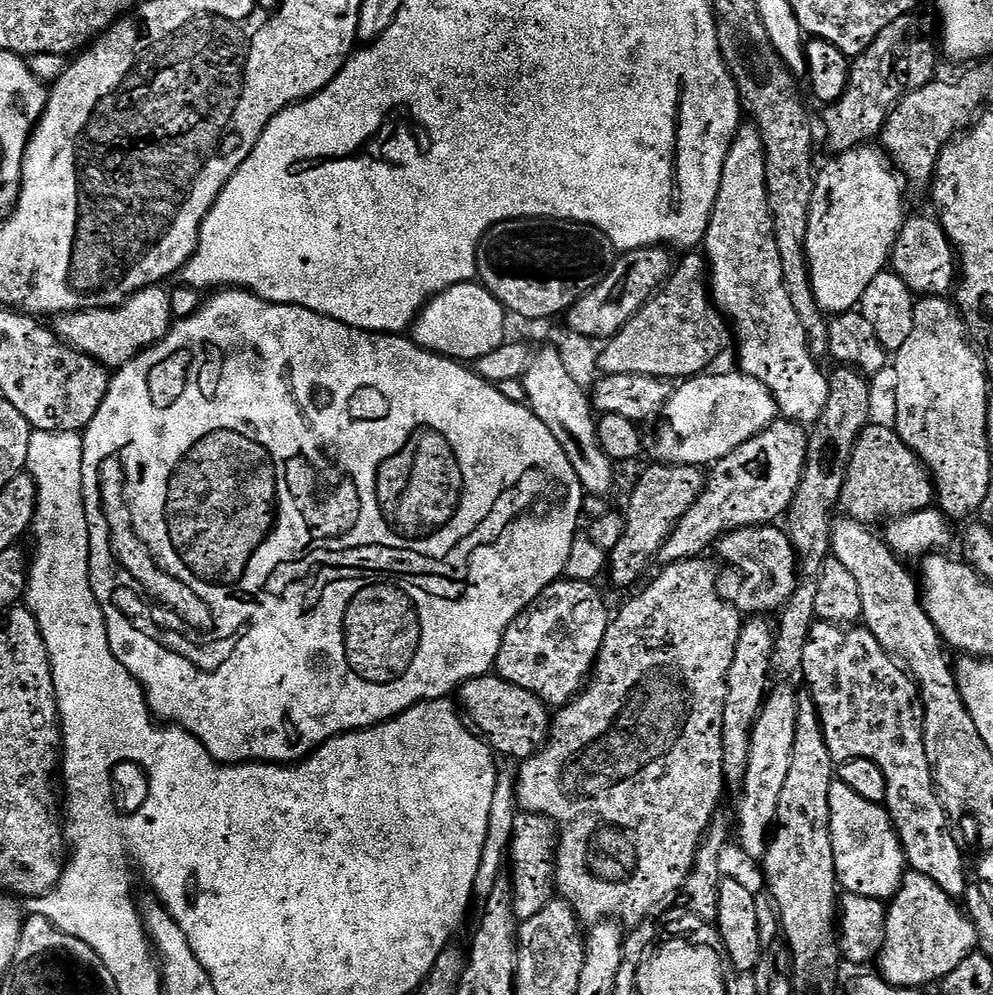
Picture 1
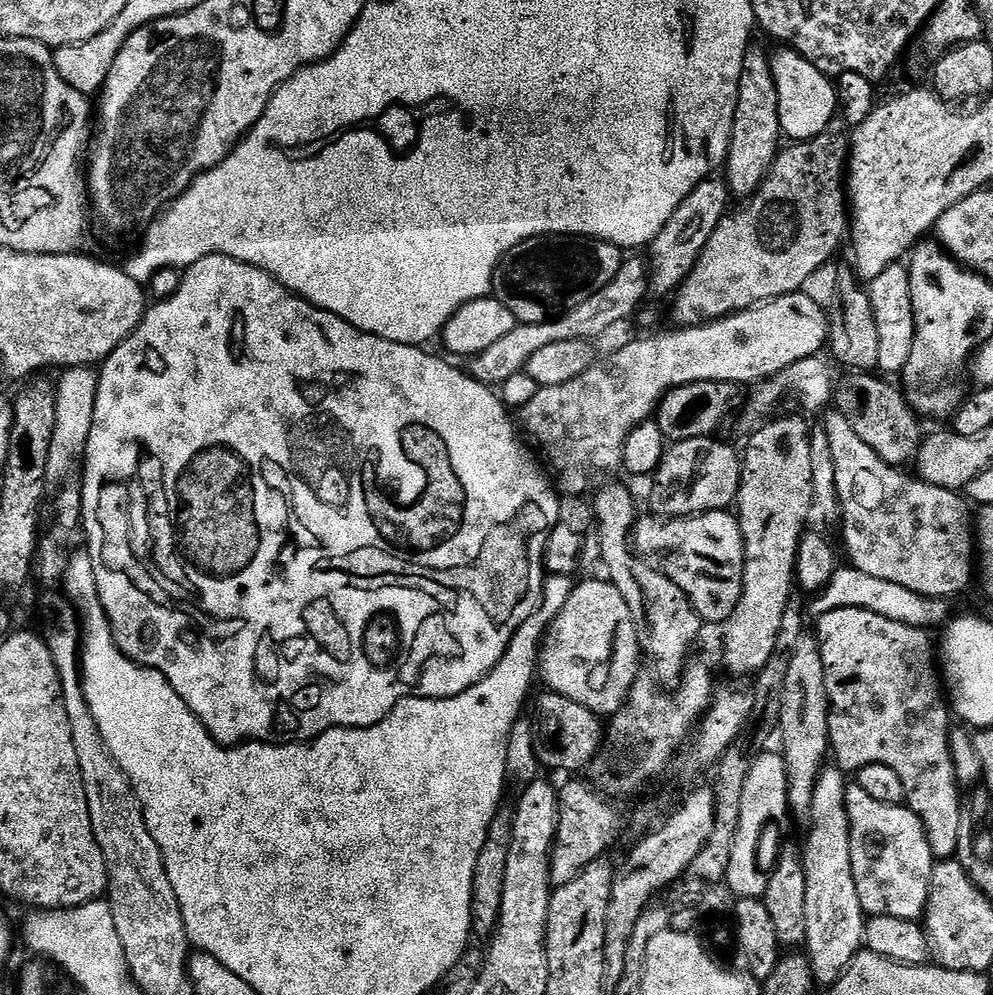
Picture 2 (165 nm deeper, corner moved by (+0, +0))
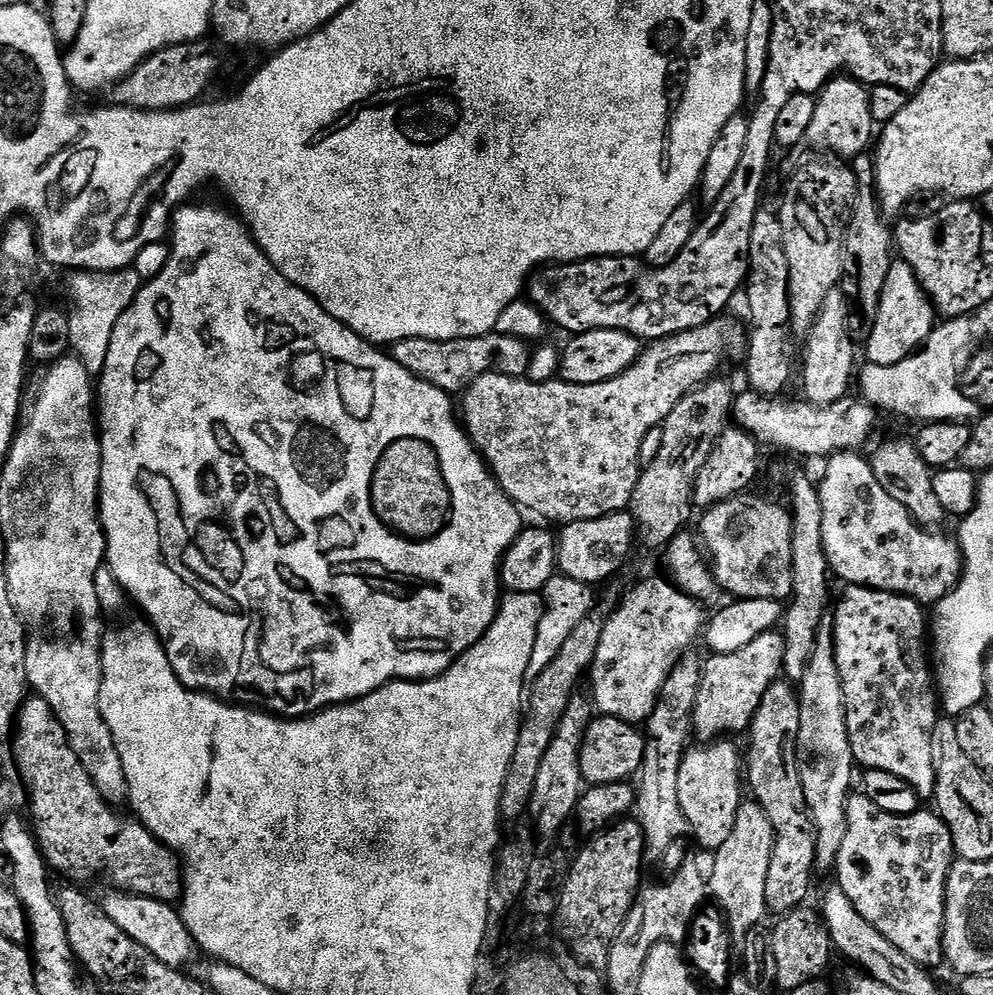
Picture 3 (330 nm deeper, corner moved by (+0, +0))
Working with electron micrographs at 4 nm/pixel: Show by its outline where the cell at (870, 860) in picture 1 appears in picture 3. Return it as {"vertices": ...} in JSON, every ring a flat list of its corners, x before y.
{"vertices":[[863,794,849,795,848,809,846,810,848,829,846,830,846,839,842,842,839,857,834,861,834,873,836,872,837,878,840,879,837,880,838,887,844,891,846,898,850,898,850,902,854,902,858,914,862,914,862,918,866,918,866,922,870,922,870,926,875,926,878,930,882,930,882,934,886,934,886,938,890,938,890,942,894,942,894,946,898,946,898,950,902,950,902,954,906,954,906,958,910,958,923,967,932,970,935,969,936,963,941,963,944,960,944,895,948,885,948,871,952,869,954,849,952,835,947,826,945,826,944,821,940,819,935,811,924,811,917,810,910,813,909,816,899,816,898,814,884,812,878,806,874,806,874,802,870,802,868,796]]}

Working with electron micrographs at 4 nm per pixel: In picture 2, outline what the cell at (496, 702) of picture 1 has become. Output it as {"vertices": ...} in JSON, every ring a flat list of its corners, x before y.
{"vertices":[[548,692,536,704,535,723,538,725,536,757,546,769,561,768,568,774,580,774,595,760,603,747,604,724,595,712,557,692]]}

